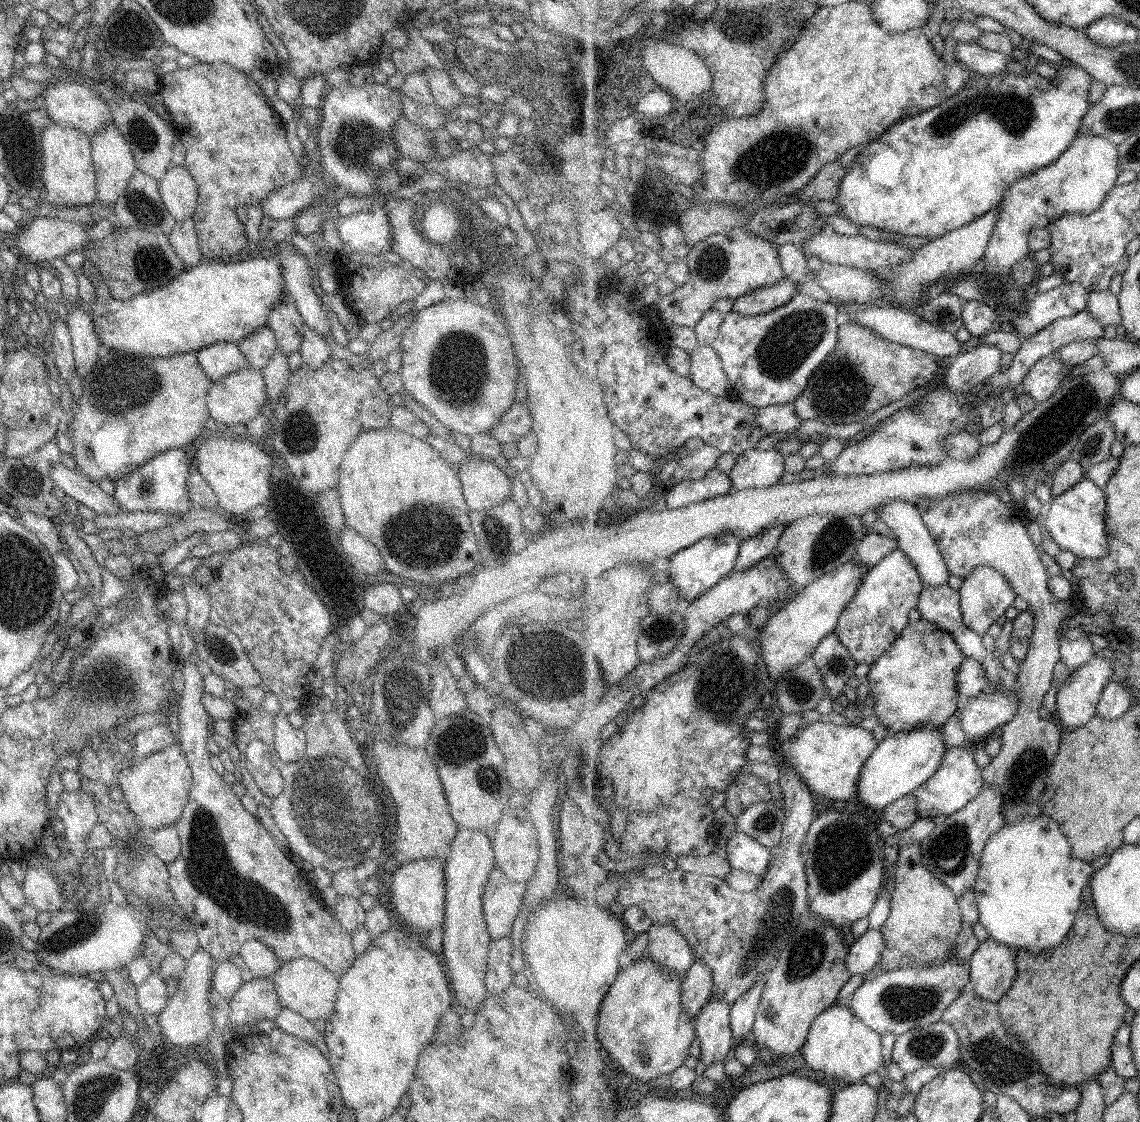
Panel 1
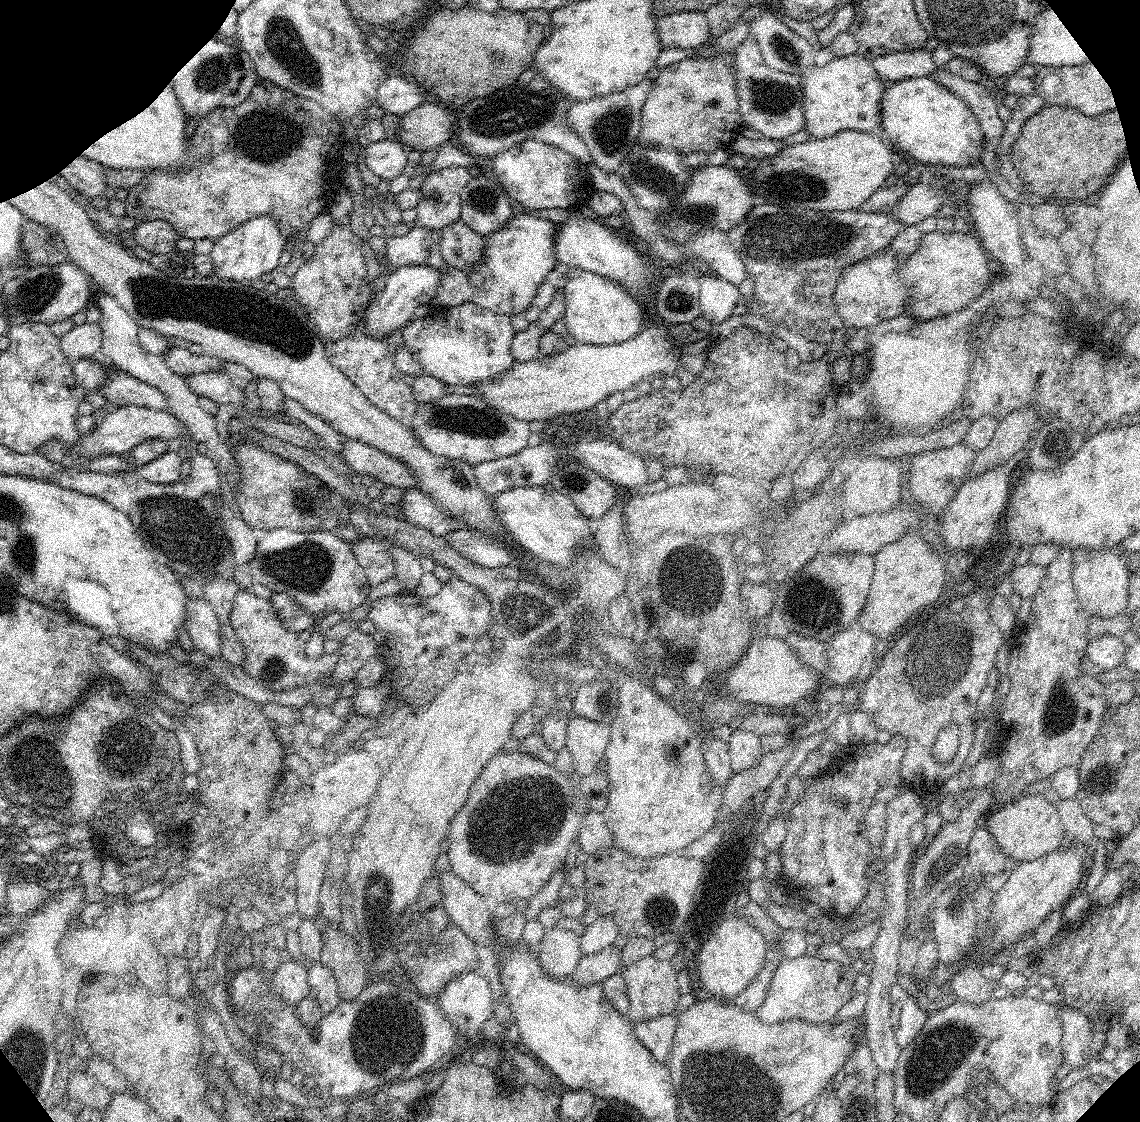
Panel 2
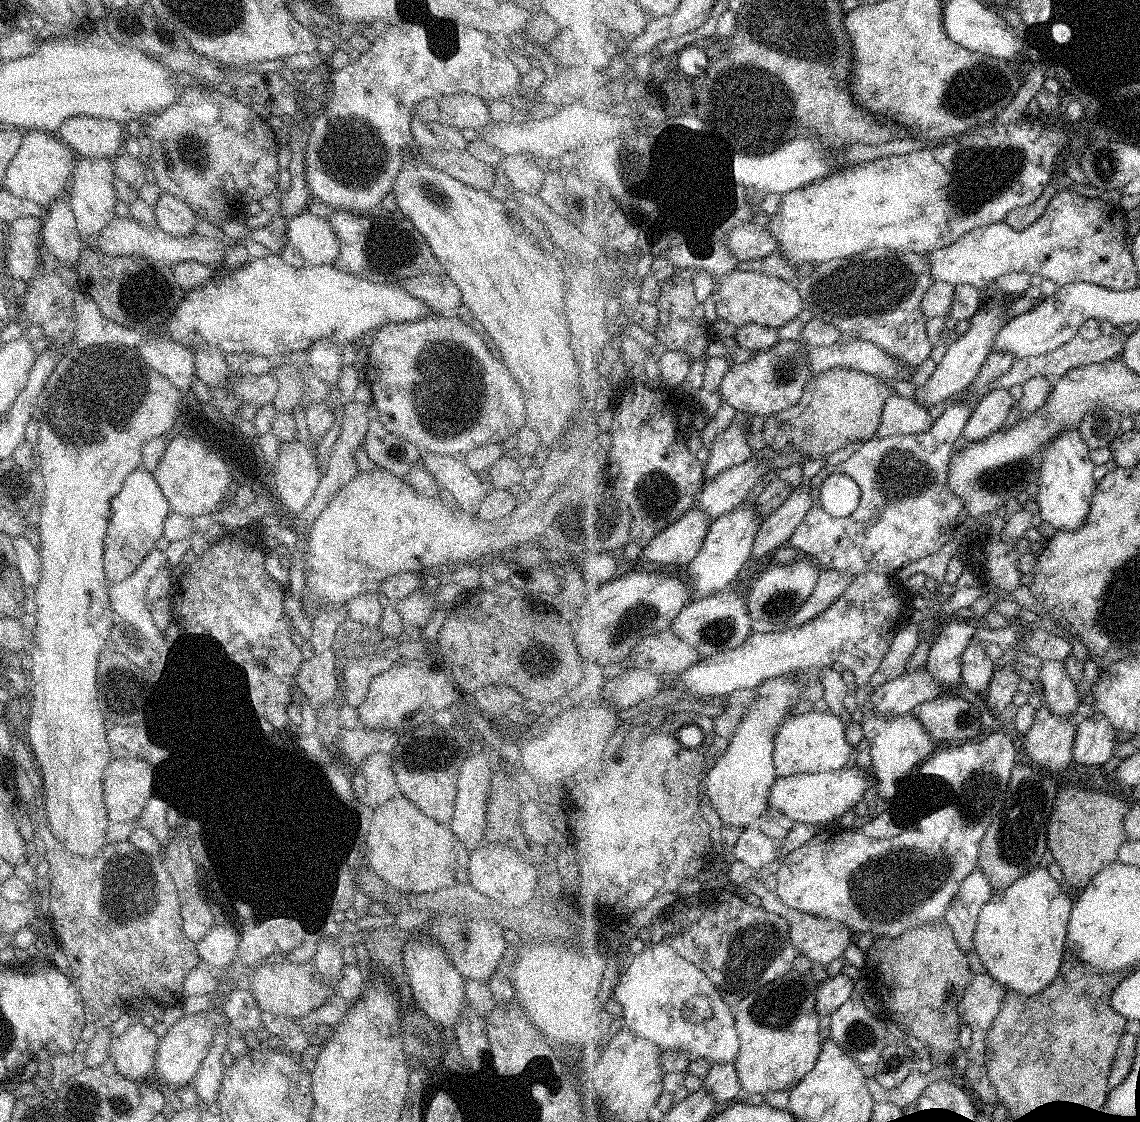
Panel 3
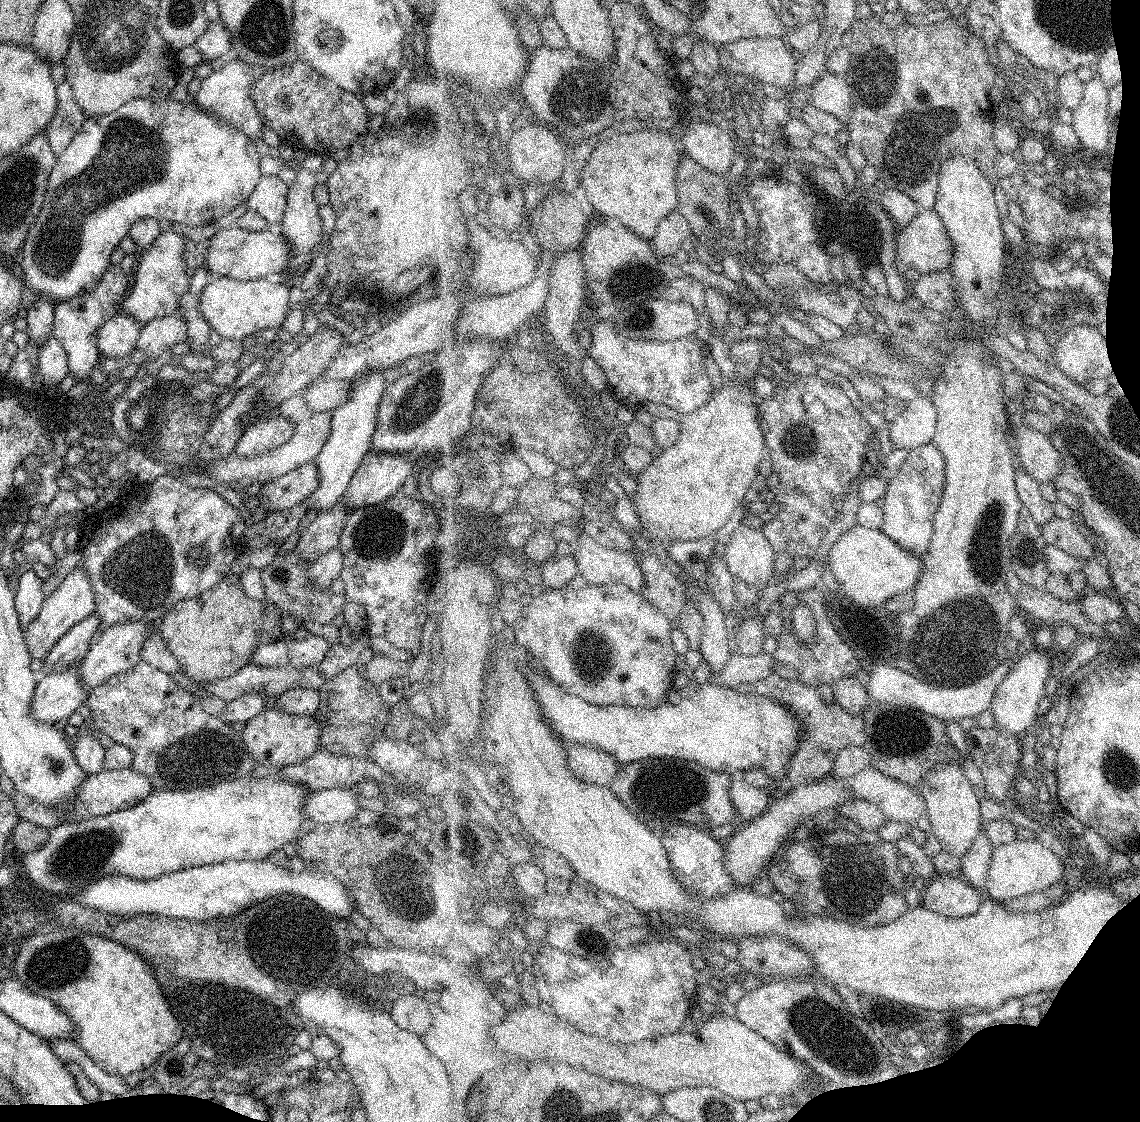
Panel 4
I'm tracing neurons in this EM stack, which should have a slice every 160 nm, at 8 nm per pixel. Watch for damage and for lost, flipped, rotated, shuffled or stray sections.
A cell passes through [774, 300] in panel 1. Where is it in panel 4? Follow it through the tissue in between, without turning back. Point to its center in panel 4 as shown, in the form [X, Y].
[298, 701]

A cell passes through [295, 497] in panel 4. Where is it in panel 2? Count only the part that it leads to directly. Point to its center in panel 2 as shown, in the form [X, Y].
[363, 457]

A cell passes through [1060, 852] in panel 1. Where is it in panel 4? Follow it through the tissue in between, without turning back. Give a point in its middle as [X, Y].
[14, 97]

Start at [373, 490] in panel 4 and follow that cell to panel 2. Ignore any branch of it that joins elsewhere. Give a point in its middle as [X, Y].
[472, 544]

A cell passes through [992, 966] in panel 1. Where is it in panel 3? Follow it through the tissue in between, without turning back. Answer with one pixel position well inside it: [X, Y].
[983, 1001]

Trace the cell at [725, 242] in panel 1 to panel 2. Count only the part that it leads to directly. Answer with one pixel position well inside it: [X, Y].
[274, 656]

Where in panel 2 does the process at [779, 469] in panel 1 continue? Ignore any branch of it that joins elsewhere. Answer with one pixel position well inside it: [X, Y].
[416, 507]

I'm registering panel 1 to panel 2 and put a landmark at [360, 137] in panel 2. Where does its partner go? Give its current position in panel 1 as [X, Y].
[1094, 661]

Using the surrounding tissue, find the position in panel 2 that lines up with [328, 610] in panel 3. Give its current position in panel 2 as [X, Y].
[775, 783]

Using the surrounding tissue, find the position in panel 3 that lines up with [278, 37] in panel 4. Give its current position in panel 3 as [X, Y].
[753, 1013]

